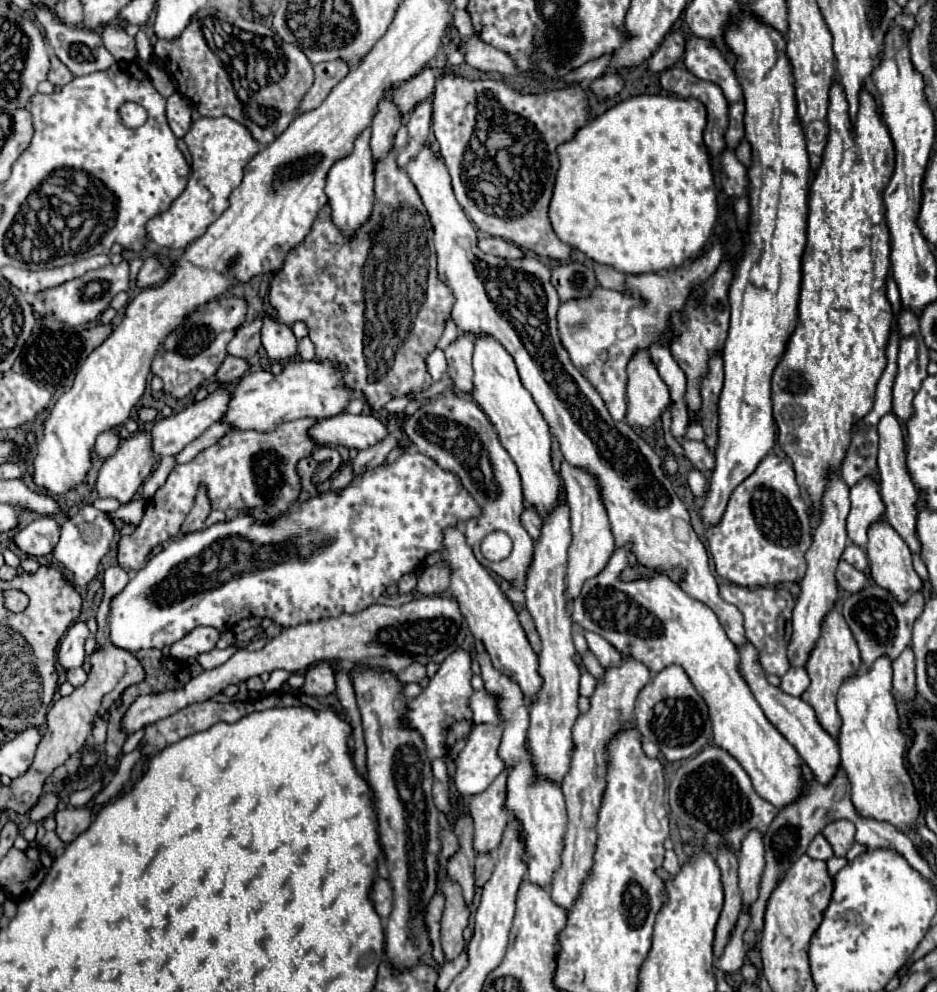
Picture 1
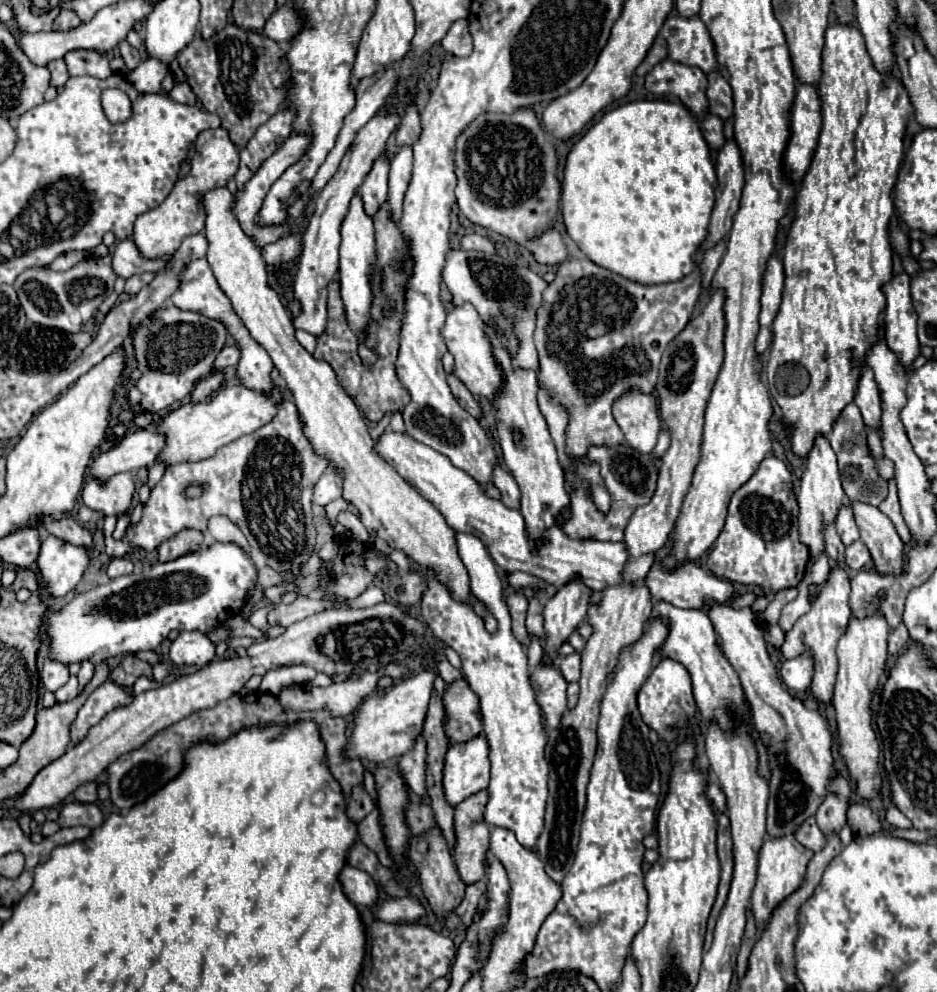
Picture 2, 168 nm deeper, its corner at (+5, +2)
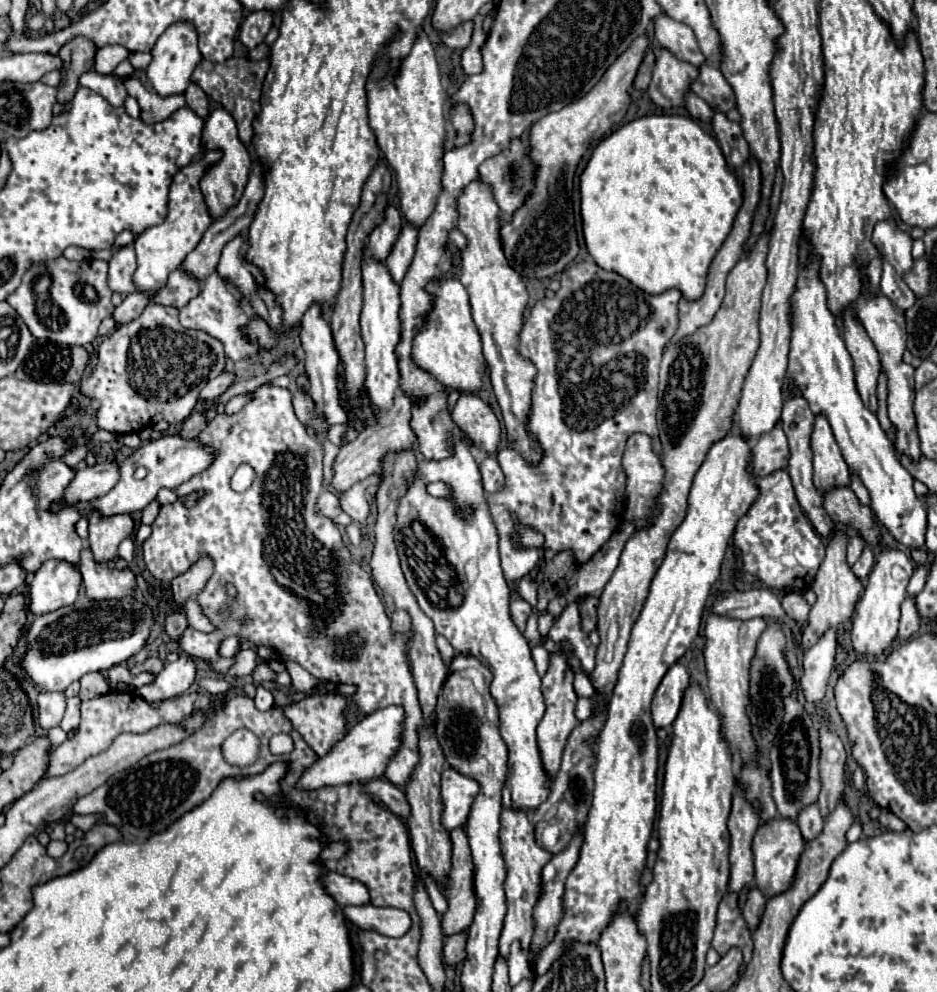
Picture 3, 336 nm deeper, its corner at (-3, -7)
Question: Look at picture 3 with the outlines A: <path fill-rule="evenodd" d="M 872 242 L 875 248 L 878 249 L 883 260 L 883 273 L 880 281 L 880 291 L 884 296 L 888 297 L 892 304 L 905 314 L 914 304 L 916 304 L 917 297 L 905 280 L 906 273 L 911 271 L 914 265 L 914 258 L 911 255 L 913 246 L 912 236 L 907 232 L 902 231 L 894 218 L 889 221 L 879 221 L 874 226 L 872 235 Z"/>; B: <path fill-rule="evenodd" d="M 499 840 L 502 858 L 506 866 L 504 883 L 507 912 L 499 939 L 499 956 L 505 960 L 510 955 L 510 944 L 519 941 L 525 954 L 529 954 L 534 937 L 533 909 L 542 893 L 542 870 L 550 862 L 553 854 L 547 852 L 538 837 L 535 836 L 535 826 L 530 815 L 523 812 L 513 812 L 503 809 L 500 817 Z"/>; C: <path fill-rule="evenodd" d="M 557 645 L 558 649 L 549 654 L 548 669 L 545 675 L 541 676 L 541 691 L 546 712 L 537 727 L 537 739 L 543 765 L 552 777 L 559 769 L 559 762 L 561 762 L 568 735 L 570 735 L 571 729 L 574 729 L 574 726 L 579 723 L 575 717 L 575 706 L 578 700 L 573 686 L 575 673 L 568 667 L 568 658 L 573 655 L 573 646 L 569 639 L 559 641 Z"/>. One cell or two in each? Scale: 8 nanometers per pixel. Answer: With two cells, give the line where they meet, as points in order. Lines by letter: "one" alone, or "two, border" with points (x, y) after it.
A: one
B: one
C: one

